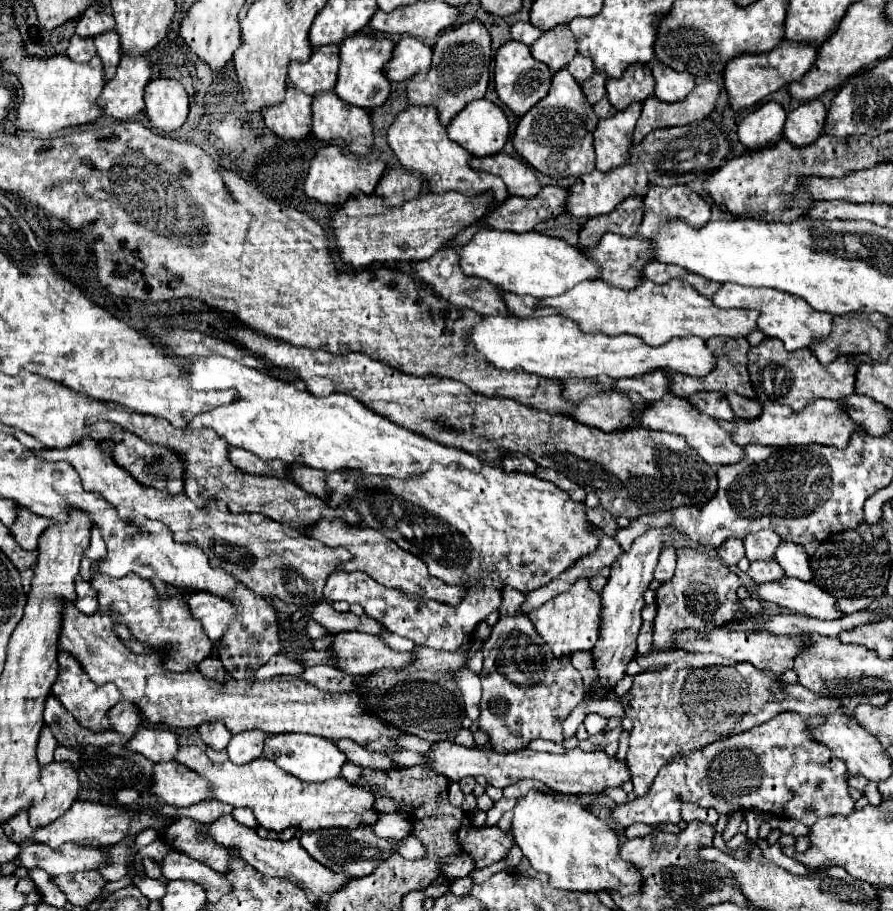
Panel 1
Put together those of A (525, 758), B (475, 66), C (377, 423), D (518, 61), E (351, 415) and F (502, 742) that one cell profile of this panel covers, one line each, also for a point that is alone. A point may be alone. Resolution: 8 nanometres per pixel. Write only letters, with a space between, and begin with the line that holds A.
A
B
C E
D
F

